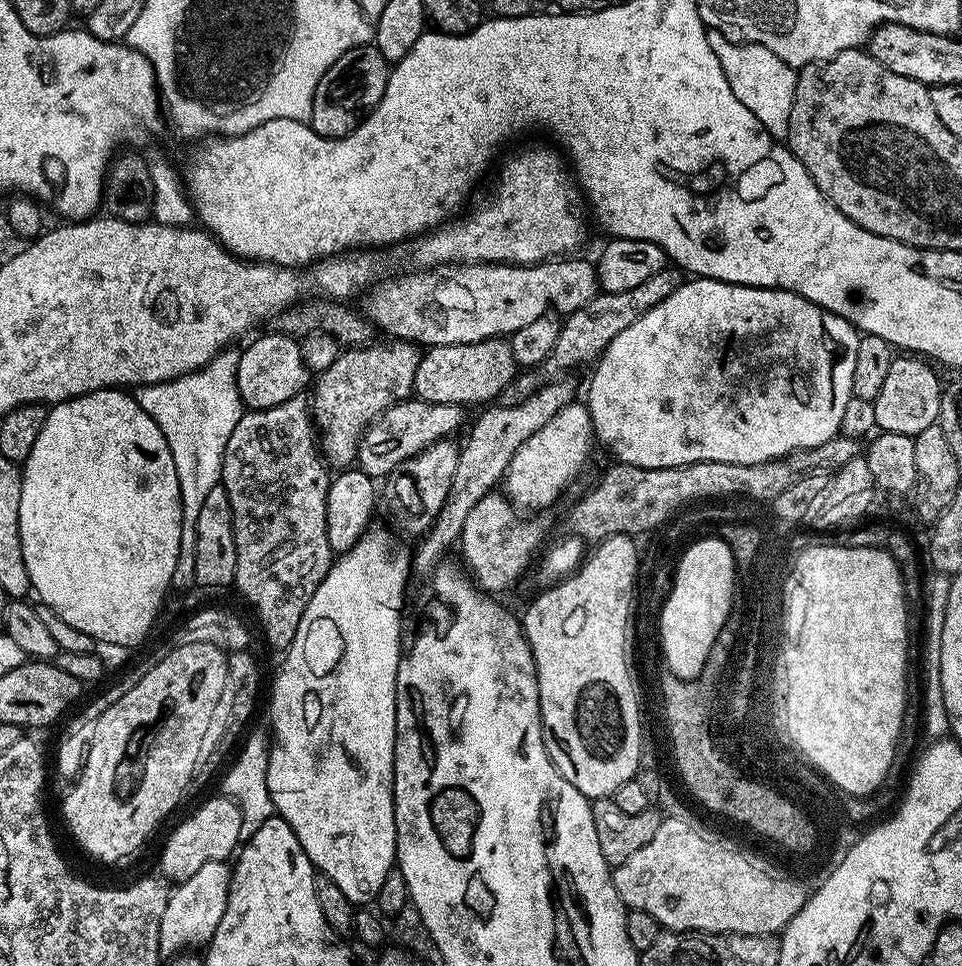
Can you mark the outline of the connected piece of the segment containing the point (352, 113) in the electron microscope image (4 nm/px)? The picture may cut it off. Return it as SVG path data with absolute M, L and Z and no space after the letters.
M375 43L346 50L346 54L322 74L322 82L318 82L310 121L312 129L331 140L349 136L378 106L388 85L389 71L390 61L378 51Z

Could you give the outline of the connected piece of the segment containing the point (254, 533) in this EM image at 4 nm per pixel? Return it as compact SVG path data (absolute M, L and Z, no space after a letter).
M301 394L282 402L273 408L257 408L245 411L244 417L234 426L234 434L230 434L230 442L226 442L224 461L220 478L230 498L230 510L232 511L232 529L234 530L234 542L236 543L236 579L234 588L237 588L246 599L252 603L260 624L264 627L264 636L272 648L286 650L294 642L294 634L304 617L306 606L318 590L318 586L326 578L326 574L332 569L334 553L328 541L328 530L326 528L326 514L328 502L328 485L330 483L329 469L318 451L318 436L314 431L314 417L310 411L310 400L307 395Z

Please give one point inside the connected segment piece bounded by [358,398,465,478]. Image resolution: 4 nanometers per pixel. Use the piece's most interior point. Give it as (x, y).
(407, 428)

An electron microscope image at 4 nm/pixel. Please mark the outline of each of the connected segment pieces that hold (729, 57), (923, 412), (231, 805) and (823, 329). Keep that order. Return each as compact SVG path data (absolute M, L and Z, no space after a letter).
M751 42L739 43L719 45L716 48L716 53L722 62L722 68L734 94L764 123L767 131L773 134L787 133L792 119L792 107L796 101L797 69L783 61L778 54L774 54L774 50L766 46Z
M900 354L893 359L890 374L886 376L882 390L874 401L876 428L881 432L906 434L915 437L926 426L937 423L941 418L940 407L944 404L944 392L940 389L940 380L936 372L924 358L912 354Z
M219 794L219 796L208 799L204 804L197 808L192 816L188 817L182 824L175 828L165 842L160 856L160 866L165 872L163 875L169 881L172 879L172 882L180 883L185 881L186 878L191 878L195 871L197 871L199 867L204 866L208 860L227 861L237 851L243 834L244 831L239 804L233 800L233 798L224 794Z
M692 278L681 284L670 298L658 302L658 306L651 308L645 316L626 326L626 330L610 342L591 369L592 381L588 384L588 392L592 397L586 400L586 407L592 418L595 439L616 452L615 459L622 464L639 468L669 468L703 460L761 464L807 447L822 446L822 442L830 442L830 438L841 433L843 413L854 397L852 379L856 373L857 355L858 330L848 323L845 316L826 314L821 304L815 304L805 296L788 292L785 288L751 288L745 284Z

